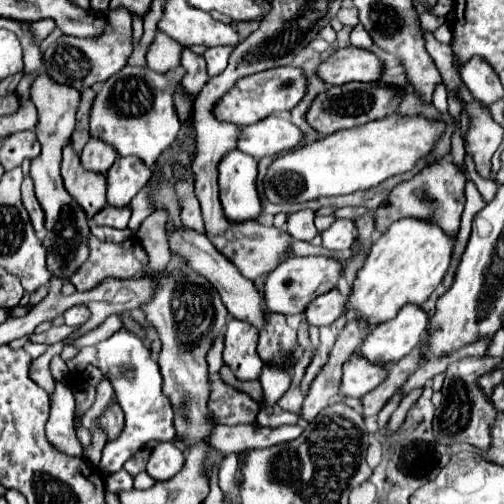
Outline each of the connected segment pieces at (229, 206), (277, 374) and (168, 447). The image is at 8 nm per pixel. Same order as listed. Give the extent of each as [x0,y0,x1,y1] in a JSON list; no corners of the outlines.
[[219,150,261,222],[259,366,291,408],[147,442,185,482]]

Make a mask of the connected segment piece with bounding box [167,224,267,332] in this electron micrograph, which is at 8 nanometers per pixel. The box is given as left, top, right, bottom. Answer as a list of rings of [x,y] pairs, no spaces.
[[[167,224],[167,236],[169,236],[169,246],[175,254],[187,258],[187,264],[199,272],[201,276],[205,276],[213,286],[215,290],[219,292],[225,308],[229,310],[229,314],[237,320],[243,320],[243,322],[249,322],[253,328],[257,328],[257,332],[261,332],[267,324],[267,312],[261,308],[261,294],[259,290],[255,288],[255,284],[251,280],[247,280],[245,276],[241,276],[241,272],[235,268],[235,264],[231,264],[213,244],[207,236],[203,234],[197,234],[195,230],[191,228],[181,228],[181,230],[173,230],[171,224]]]

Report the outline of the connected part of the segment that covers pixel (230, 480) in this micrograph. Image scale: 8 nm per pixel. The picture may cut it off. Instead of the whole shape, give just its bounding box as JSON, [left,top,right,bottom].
[219,454,239,502]

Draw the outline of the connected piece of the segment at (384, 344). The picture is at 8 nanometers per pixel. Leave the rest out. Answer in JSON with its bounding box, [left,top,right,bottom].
[357,304,427,364]

